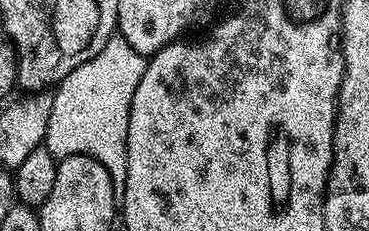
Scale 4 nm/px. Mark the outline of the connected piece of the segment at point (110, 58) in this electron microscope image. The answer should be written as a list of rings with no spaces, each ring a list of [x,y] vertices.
[[[119,35],[108,37],[104,43],[99,55],[86,57],[82,65],[56,86],[43,148],[58,159],[87,155],[103,163],[107,175],[111,175],[113,194],[120,199],[125,196],[127,179],[127,119],[135,87],[143,79],[146,58]]]

